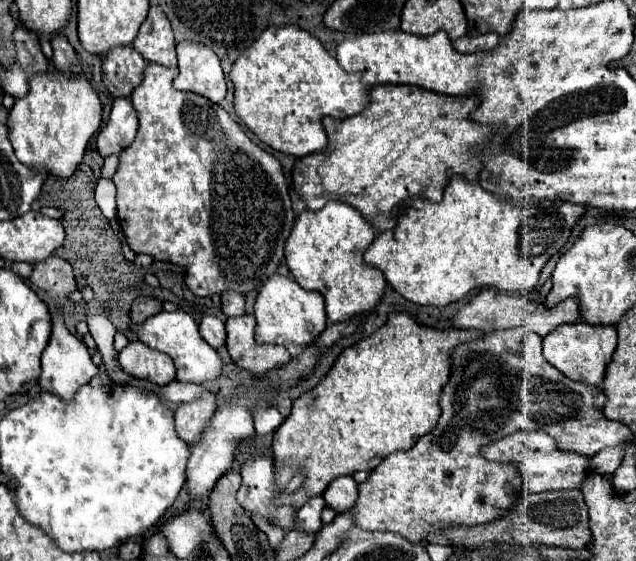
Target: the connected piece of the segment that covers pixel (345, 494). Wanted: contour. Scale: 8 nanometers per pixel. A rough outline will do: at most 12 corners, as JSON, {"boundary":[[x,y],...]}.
{"boundary":[[351,476],[329,484],[323,498],[343,514],[355,506],[357,484]]}

